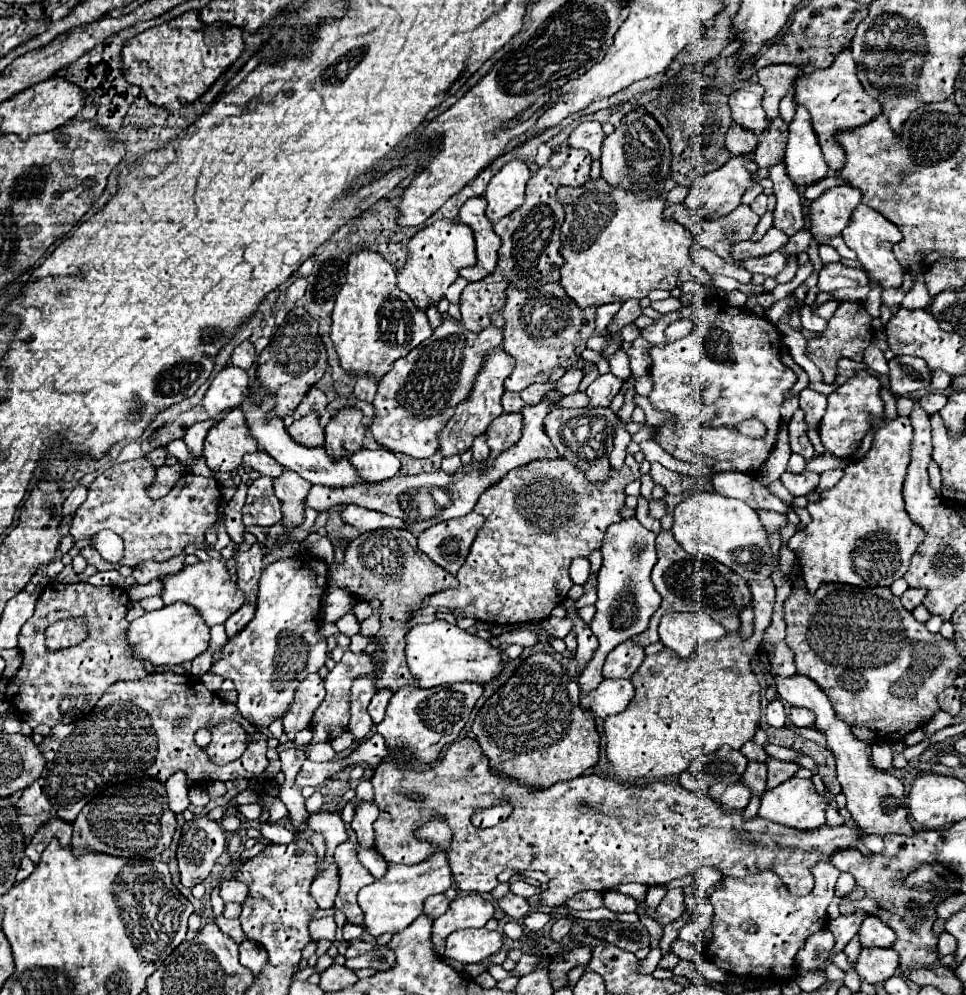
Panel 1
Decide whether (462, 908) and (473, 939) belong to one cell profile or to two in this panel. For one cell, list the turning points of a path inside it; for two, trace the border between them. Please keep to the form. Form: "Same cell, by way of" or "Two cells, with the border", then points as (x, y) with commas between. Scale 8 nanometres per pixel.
Two cells, with the border (444, 957), (447, 939), (453, 933), (456, 933), (458, 930), (468, 928), (478, 929), (484, 927)

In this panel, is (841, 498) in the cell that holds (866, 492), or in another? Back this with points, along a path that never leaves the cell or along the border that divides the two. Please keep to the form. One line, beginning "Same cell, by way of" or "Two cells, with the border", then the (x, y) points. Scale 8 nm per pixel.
Same cell, by way of (854, 487)

